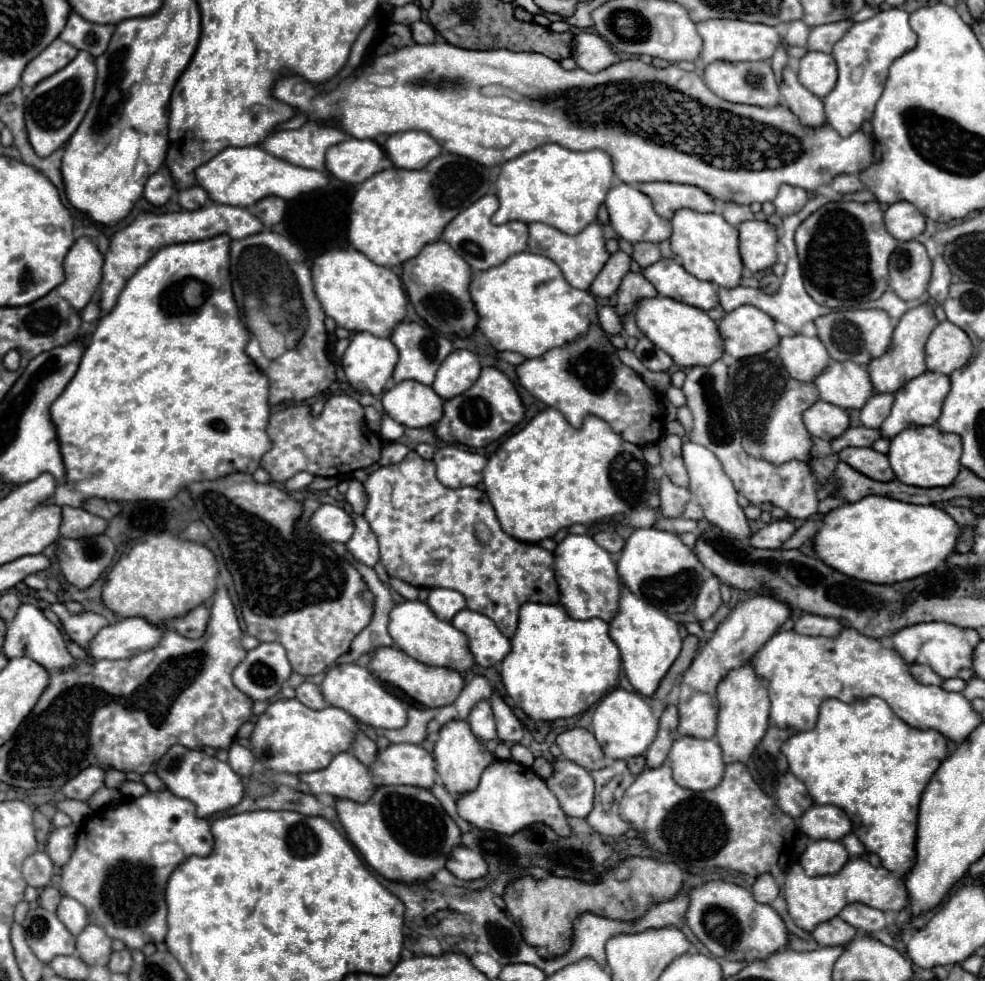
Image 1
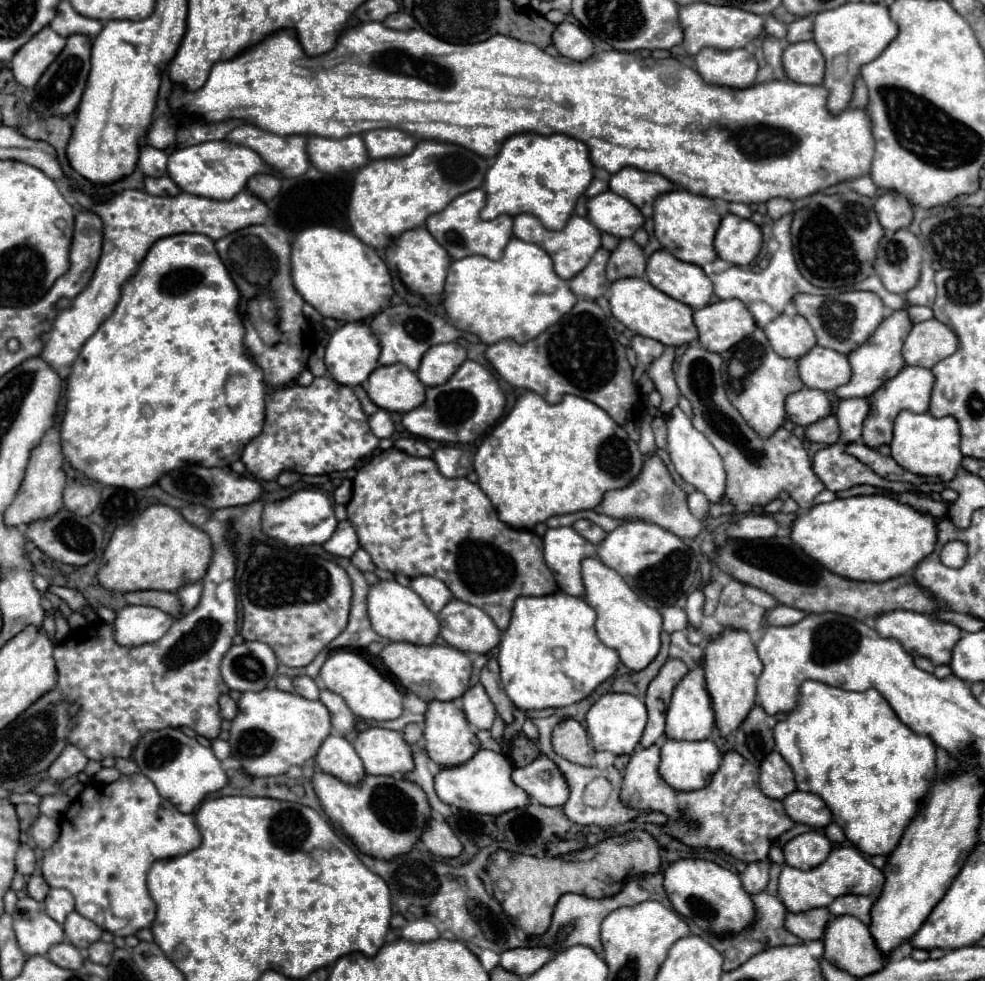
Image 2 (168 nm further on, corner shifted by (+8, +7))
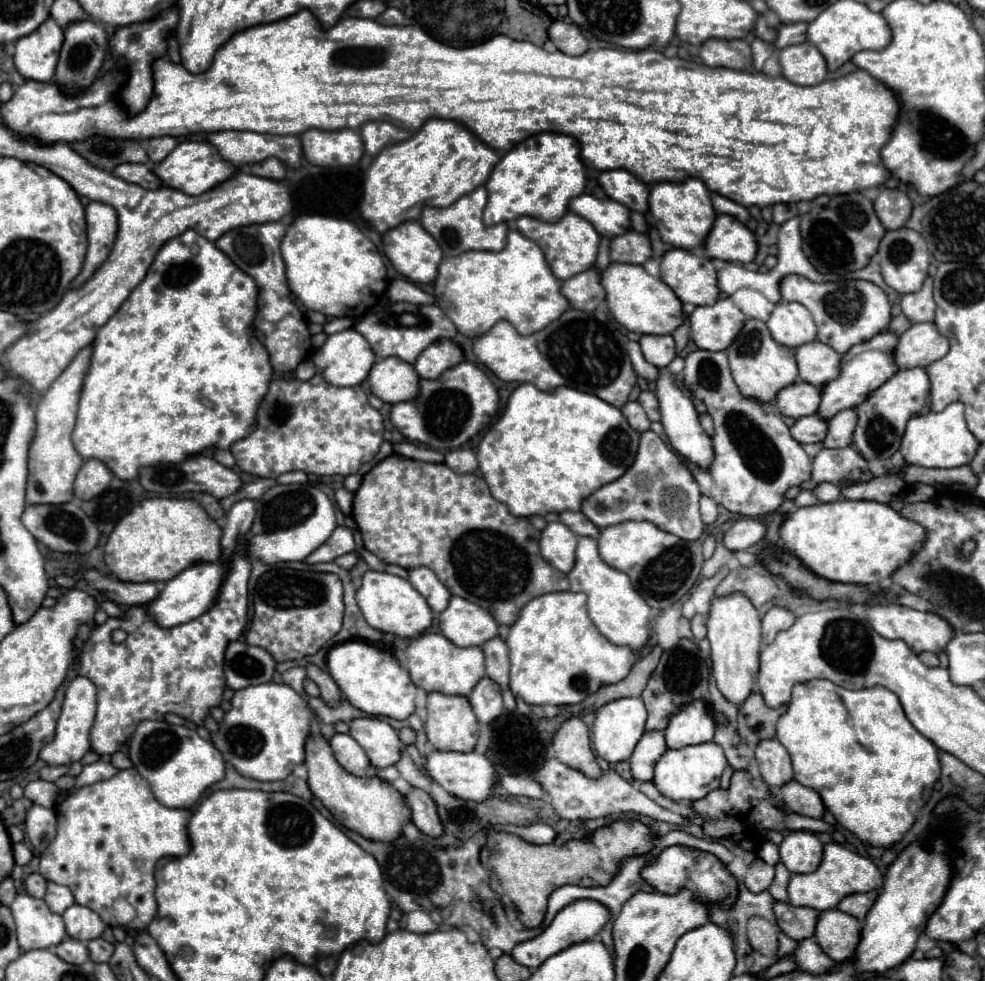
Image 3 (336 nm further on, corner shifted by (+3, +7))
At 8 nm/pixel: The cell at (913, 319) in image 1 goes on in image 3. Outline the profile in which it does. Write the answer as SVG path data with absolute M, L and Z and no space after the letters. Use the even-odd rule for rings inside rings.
M883 331L865 343L853 345L853 349L849 349L849 353L845 353L841 359L841 375L835 381L827 383L821 391L823 399L821 399L821 405L817 411L819 417L829 421L835 413L861 405L861 401L865 401L865 397L869 393L873 393L873 389L879 389L885 381L889 381L889 377L893 377L893 373L899 371L897 363L893 361L893 351L895 351L897 343L899 343L897 333Z

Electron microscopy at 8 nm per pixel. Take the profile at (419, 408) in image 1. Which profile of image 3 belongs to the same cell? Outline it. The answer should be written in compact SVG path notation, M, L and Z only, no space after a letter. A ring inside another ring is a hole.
M397 357L379 359L369 371L367 383L371 393L389 405L411 401L419 393L419 377L415 367Z

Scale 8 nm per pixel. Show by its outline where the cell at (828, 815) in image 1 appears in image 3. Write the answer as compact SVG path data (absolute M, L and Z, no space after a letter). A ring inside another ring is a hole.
M797 781L785 783L779 789L779 797L785 801L787 809L793 813L815 817L815 819L823 819L823 815L825 815L825 805L823 805L821 797L813 789L803 787Z

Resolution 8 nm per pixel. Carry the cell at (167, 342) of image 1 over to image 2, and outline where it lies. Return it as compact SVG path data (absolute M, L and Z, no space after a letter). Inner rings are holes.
M180 233L180 235L158 239L148 251L148 255L144 257L138 273L124 283L120 303L116 305L112 317L108 317L100 325L100 329L84 343L78 359L72 363L72 373L66 381L66 411L62 417L62 451L68 463L76 471L84 473L86 477L102 485L142 489L142 487L154 485L164 473L178 469L184 463L220 467L220 465L230 465L232 461L236 461L244 445L262 432L266 395L264 373L256 365L248 349L244 347L244 325L236 311L238 301L240 301L240 291L236 289L230 273L220 261L214 249L214 241L210 237L196 235L196 233Z

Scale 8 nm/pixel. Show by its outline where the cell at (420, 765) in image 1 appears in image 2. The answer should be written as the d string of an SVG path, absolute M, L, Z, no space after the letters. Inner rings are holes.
M368 727L354 739L368 775L404 775L414 769L410 745L398 731Z

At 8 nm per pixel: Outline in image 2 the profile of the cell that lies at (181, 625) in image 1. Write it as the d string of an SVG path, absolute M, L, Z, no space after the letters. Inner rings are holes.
M130 591L124 593L124 601L130 605L154 605L162 611L170 611L172 615L178 617L178 609L180 609L180 601L176 597L176 593L168 593L168 591Z

